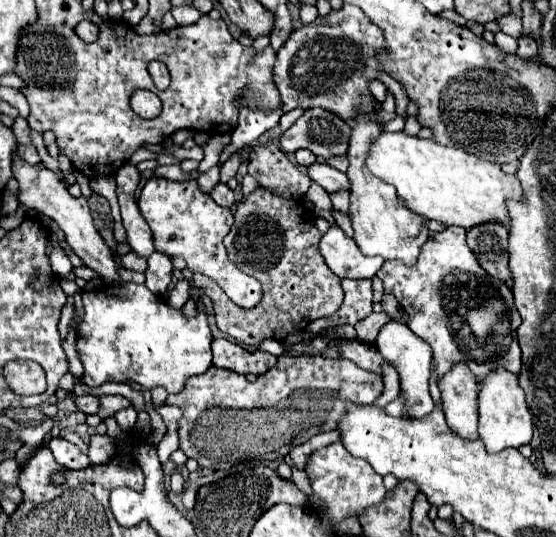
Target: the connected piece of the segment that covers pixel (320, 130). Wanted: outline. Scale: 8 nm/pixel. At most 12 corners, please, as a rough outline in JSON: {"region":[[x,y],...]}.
{"region":[[306,110],[280,138],[284,152],[308,148],[328,160],[348,150],[350,124]]}

